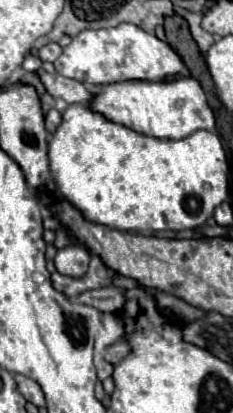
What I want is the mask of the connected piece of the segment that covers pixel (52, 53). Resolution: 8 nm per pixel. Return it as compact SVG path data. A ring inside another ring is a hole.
M51 42L51 44L47 44L39 50L39 58L43 62L55 62L59 58L59 54L61 54L61 46L55 44L55 42Z

